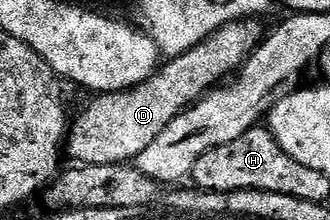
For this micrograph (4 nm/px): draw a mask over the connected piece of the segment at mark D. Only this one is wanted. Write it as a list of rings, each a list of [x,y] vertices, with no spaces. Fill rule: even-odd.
[[[259,17],[227,22],[204,42],[165,61],[142,85],[93,97],[93,102],[77,118],[75,115],[69,125],[66,154],[77,158],[75,161],[85,166],[135,163],[136,158],[142,156],[142,152],[146,152],[158,136],[162,136],[170,120],[183,114],[209,90],[219,87],[225,79],[239,71],[266,37],[266,29],[260,22],[263,21]]]

